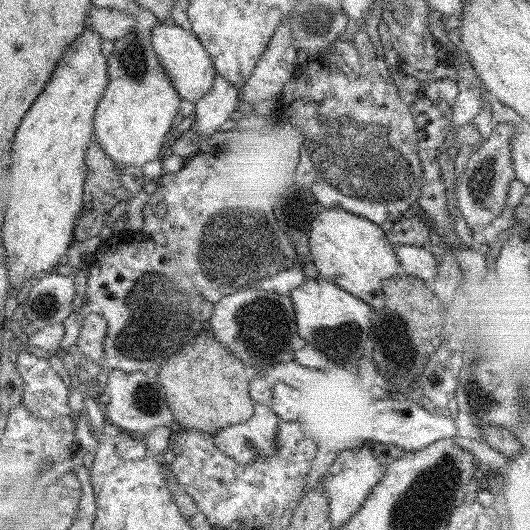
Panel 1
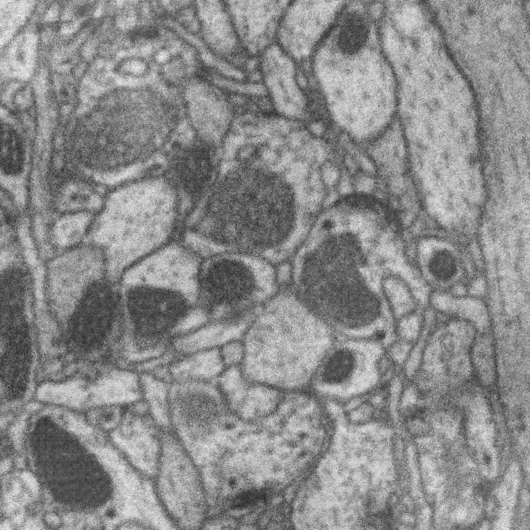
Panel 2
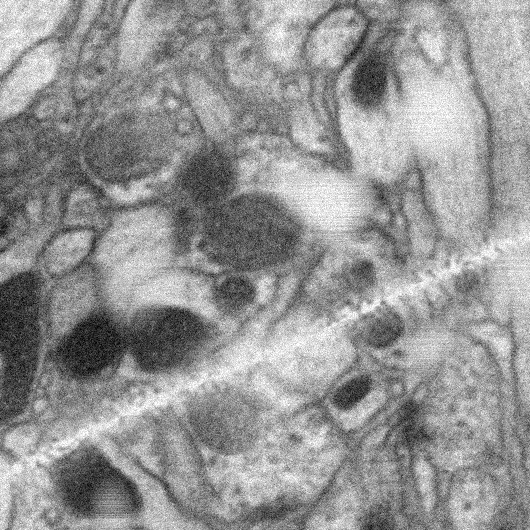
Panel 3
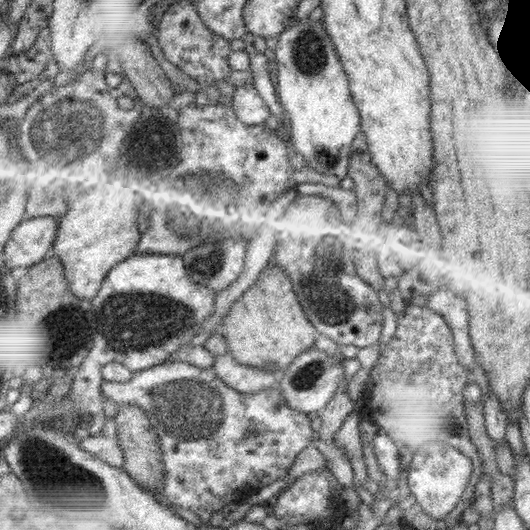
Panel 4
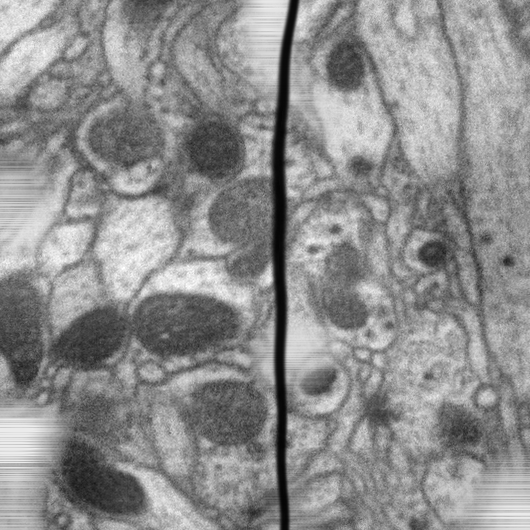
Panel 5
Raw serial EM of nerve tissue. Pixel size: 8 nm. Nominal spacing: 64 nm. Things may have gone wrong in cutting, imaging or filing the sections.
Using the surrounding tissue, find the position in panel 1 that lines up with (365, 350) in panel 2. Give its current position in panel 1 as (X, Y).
(125, 386)

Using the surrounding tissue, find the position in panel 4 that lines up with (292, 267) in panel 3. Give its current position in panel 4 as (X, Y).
(259, 236)

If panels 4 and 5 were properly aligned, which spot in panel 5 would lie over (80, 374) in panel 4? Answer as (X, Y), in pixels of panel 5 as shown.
(115, 374)

